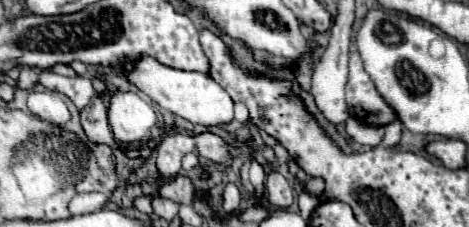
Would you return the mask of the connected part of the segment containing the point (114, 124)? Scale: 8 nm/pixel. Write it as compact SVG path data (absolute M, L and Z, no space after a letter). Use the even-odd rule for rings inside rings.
M114 91L110 97L108 123L116 141L128 145L148 137L150 129L156 125L156 113L154 107L136 93Z

